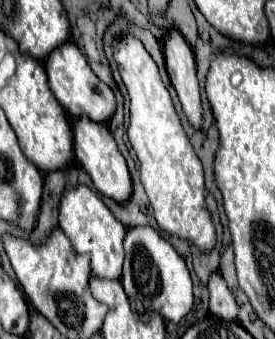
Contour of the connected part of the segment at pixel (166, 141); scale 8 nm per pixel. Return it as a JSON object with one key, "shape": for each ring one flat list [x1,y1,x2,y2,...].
{"shape":[[132,34,118,36,112,42,112,54,130,96,128,140,138,156,140,180,152,204,158,226,168,234,192,240,202,252,210,252,216,242,216,232,204,204,204,170,178,120,170,94,162,84,158,66,146,52,144,44]]}

